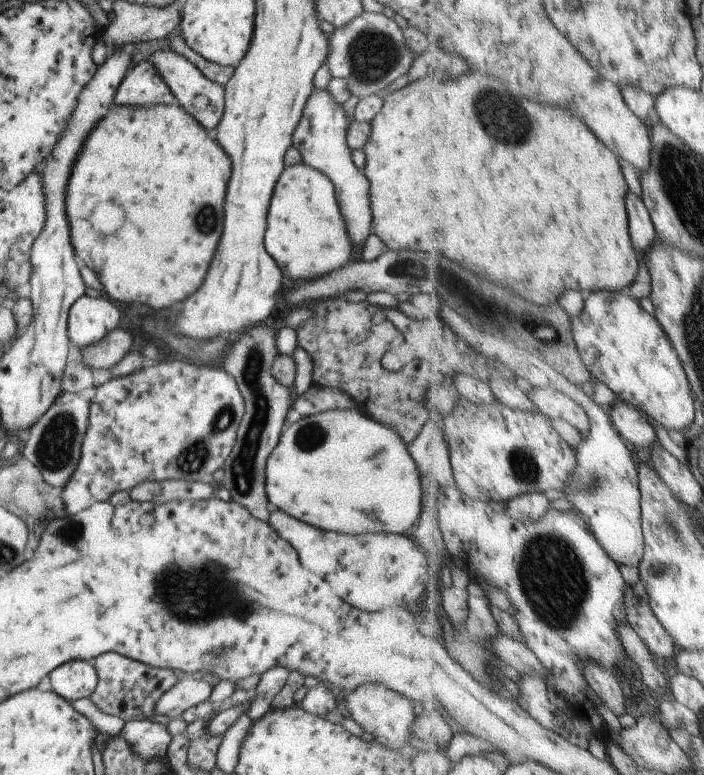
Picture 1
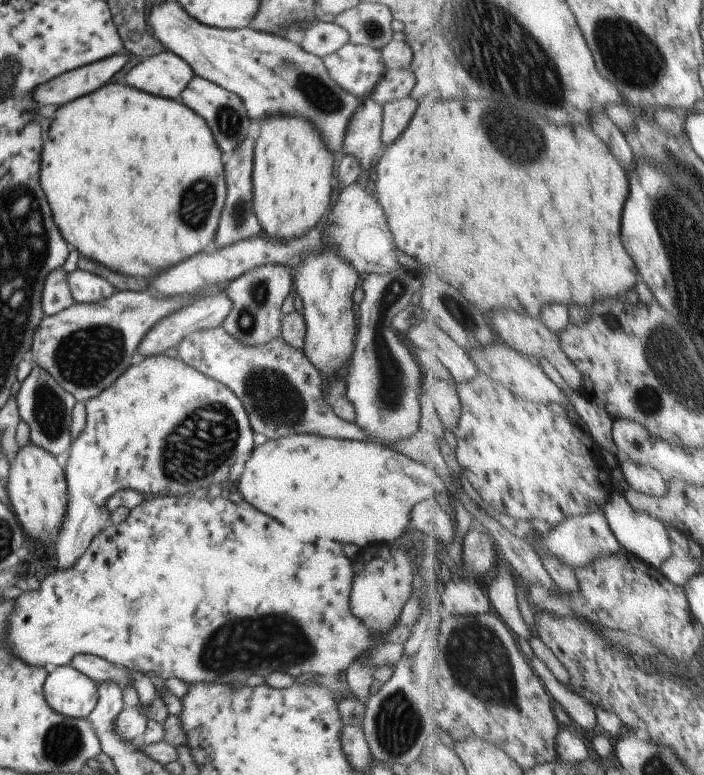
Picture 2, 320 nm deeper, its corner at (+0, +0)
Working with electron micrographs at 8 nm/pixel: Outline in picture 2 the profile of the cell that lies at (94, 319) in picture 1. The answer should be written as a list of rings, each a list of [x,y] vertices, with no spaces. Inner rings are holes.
[[[78,268],[68,274],[67,280],[75,303],[96,303],[111,296],[115,291],[103,277]]]

